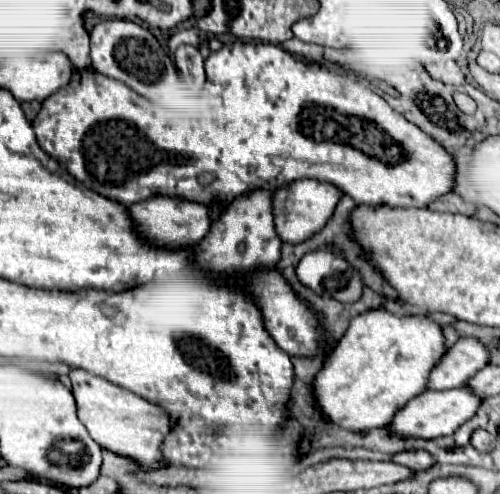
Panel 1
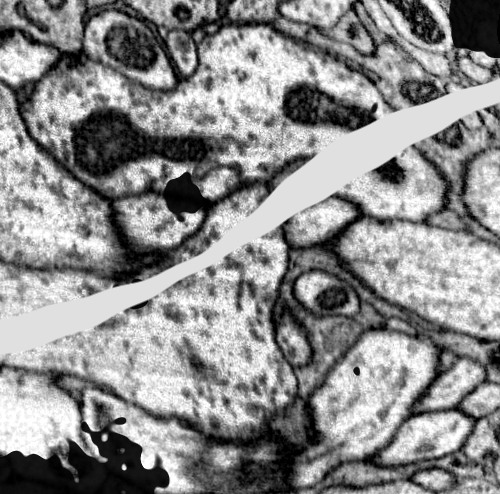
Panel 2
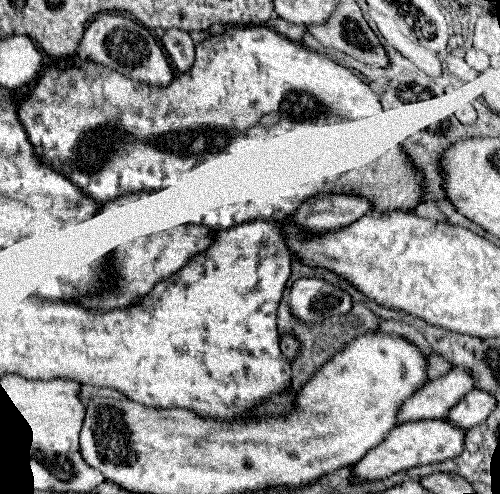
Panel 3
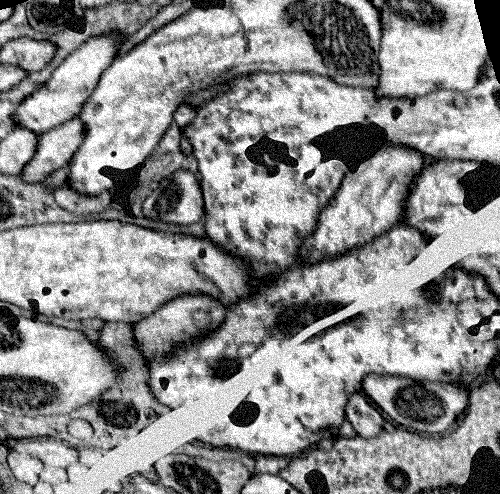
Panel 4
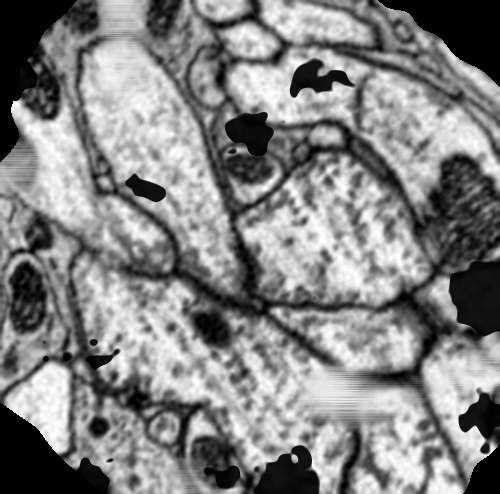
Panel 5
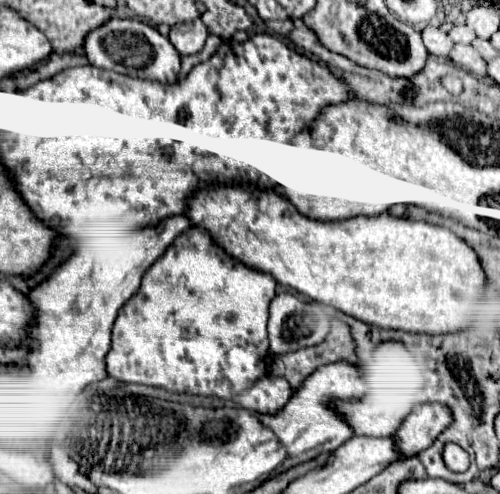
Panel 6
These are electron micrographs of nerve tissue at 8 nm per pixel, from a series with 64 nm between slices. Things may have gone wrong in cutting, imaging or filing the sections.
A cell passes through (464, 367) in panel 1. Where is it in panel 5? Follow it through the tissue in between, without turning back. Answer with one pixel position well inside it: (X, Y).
(249, 39)

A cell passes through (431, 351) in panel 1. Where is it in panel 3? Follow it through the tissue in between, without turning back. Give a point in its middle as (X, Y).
(173, 452)

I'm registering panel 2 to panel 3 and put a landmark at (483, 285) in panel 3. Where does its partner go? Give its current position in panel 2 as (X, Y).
(485, 288)

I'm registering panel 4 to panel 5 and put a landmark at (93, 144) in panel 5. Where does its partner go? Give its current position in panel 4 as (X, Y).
(74, 316)

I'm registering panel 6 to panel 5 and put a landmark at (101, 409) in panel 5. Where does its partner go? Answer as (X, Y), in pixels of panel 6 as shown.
(246, 10)

